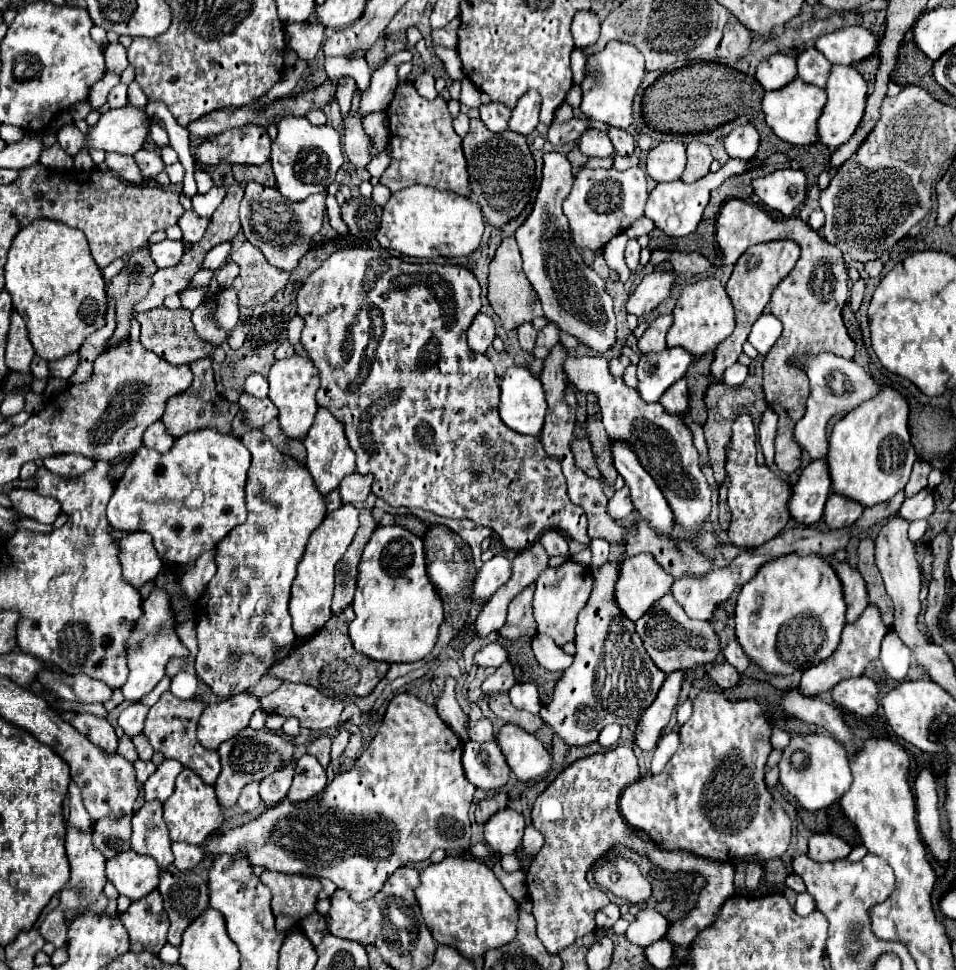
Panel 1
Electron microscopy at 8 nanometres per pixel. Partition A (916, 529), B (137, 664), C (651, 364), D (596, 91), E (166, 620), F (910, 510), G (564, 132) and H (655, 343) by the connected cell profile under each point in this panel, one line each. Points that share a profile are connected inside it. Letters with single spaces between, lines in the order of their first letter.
A
B E
C
D
F
G
H

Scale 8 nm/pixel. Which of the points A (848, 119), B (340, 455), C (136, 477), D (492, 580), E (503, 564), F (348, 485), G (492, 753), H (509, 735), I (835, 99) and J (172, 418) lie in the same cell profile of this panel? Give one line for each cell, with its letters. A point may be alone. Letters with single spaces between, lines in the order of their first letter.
A I
B
C
D E
F
G
H
J

